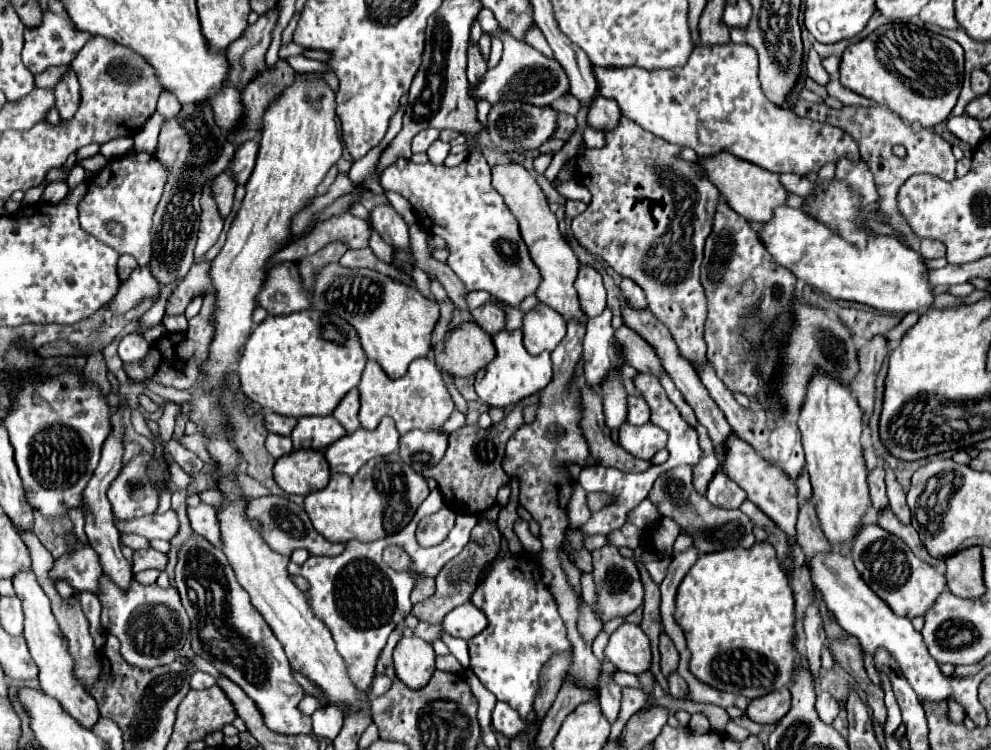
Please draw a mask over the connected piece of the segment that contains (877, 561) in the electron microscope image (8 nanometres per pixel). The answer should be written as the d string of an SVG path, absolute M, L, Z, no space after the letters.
M865 524L859 528L857 536L853 538L851 558L865 584L869 584L869 588L873 588L873 592L877 592L877 596L881 596L881 600L885 600L897 616L923 616L937 596L947 590L943 572L919 560L901 538L885 532L879 528L879 524Z

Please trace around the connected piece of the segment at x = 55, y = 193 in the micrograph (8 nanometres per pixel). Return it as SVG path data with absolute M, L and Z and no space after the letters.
M55 181L48 184L45 188L45 202L49 204L57 204L59 200L63 200L63 196L68 192L68 185L64 181Z

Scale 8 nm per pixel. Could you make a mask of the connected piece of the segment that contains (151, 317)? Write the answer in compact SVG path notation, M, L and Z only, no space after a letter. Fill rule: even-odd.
M173 282L173 284L162 288L161 296L159 296L157 302L140 318L136 330L138 334L141 334L143 329L152 327L162 321L167 300L178 284L179 282Z

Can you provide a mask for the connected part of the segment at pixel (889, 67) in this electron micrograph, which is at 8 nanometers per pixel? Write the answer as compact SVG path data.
M891 22L879 26L867 38L849 44L839 66L841 84L877 104L885 104L889 110L899 114L905 122L919 122L925 128L931 128L951 114L957 96L963 84L963 52L955 40L949 40L941 34L929 32L909 22Z

